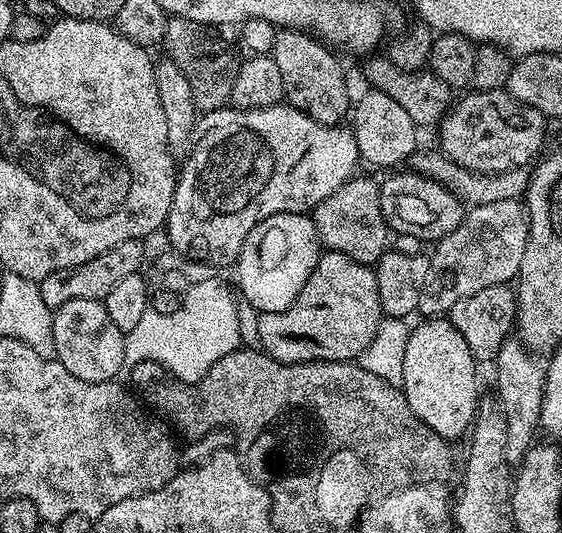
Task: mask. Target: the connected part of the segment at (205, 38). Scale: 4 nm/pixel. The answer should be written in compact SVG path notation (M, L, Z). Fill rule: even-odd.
M173 18L169 21L169 29L165 31L163 48L168 55L185 72L194 91L194 102L202 113L213 112L216 108L224 108L231 98L231 86L237 73L235 59L225 49L225 44L217 36L212 36L208 27L190 20Z

